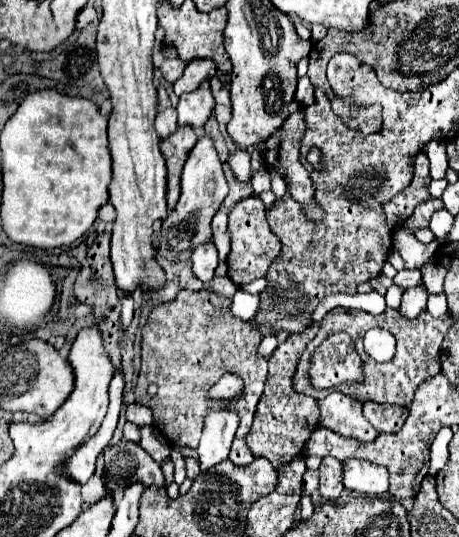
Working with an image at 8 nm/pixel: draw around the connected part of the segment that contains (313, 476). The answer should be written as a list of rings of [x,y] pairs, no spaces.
[[[306,470],[303,474],[302,489],[311,494],[319,487],[319,471]]]

